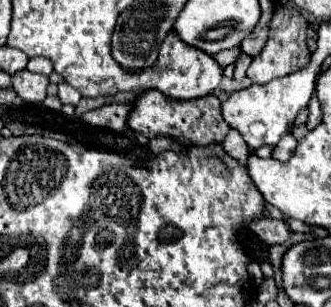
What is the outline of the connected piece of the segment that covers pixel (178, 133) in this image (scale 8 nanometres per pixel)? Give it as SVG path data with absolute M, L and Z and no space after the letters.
M148 90L146 94L138 96L134 102L134 110L128 116L128 126L134 132L144 134L146 138L174 138L180 144L210 144L210 142L222 142L230 130L226 120L222 118L220 100L210 94L204 98L196 98L190 102L180 102L166 98L158 90Z

